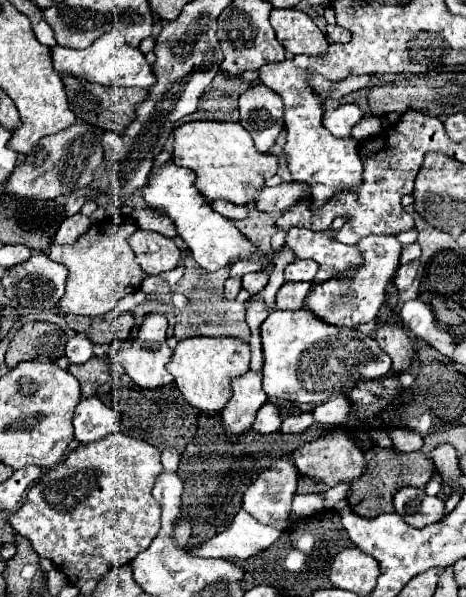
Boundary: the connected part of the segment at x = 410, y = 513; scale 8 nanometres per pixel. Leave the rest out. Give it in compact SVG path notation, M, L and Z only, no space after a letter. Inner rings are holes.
M402 486L394 494L394 508L408 524L416 528L424 528L442 520L444 516L444 502L436 496L428 496L422 488Z

